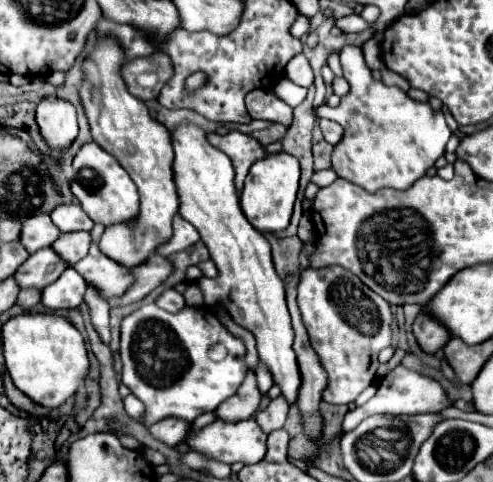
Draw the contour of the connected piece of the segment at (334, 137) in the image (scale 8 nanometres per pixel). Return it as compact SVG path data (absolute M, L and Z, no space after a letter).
M321 118L321 132L323 132L323 138L325 138L329 144L337 144L337 142L341 140L341 136L343 136L343 128L337 126L337 124L331 122L331 120L325 120L325 118Z

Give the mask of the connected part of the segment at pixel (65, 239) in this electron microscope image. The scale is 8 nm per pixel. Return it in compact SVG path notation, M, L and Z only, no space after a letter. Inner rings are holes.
M67 232L67 234L61 234L59 240L53 242L53 250L57 250L57 254L63 260L67 260L69 266L85 258L89 252L89 246L91 246L89 232Z

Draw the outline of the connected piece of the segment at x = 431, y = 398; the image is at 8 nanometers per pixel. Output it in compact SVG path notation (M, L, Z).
M399 364L397 368L393 368L389 374L385 374L379 380L377 394L367 404L345 414L343 432L357 428L361 424L361 420L365 420L367 416L373 416L373 414L389 414L389 416L395 414L397 416L397 414L411 414L411 412L441 412L441 410L449 408L451 404L453 404L451 398L447 396L447 392L441 388L441 384L437 380Z

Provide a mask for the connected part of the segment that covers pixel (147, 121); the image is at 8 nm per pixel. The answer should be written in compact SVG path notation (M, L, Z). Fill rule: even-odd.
M103 38L95 44L95 52L91 58L83 62L83 86L79 88L83 108L91 126L93 140L105 148L111 156L119 160L119 164L129 172L131 180L139 190L139 214L123 224L113 224L105 228L99 248L111 260L125 264L127 268L135 268L147 260L161 244L169 242L173 236L173 216L179 212L179 196L173 184L173 148L169 130L151 118L143 100L135 100L125 88L125 82L119 78L119 68L123 64L121 46L117 40Z

